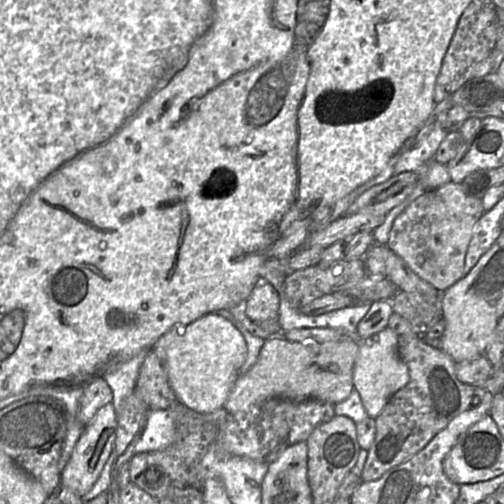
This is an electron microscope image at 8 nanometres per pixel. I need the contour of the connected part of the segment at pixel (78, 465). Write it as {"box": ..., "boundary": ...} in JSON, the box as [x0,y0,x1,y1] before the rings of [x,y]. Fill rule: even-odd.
{"box":[61,403,117,496],"boundary":[[[113,403],[102,406],[93,419],[85,426],[71,458],[61,472],[61,483],[80,496],[88,493],[97,481],[109,459],[116,439],[117,415]]]}

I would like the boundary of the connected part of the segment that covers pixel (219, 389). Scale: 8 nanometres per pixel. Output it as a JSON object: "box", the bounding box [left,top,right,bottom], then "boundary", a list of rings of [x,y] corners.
{"box":[153,313,247,413],"boundary":[[[208,313],[188,324],[177,324],[158,339],[153,350],[164,367],[168,382],[180,403],[197,413],[211,413],[228,399],[247,357],[247,345],[235,324],[220,313]]]}

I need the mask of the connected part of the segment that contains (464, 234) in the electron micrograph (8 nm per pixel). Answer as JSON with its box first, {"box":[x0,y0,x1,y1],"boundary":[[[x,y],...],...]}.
{"box":[387,181,483,292],"boundary":[[[450,181],[439,188],[425,191],[406,207],[393,222],[387,246],[397,256],[401,257],[421,279],[428,282],[439,292],[444,292],[464,277],[465,256],[473,228],[483,213],[482,199],[466,194],[461,183]]]}

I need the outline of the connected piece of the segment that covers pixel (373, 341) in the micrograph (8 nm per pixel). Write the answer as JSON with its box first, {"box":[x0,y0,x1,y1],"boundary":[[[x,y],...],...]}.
{"box":[353,328,410,419],"boundary":[[[384,328],[377,334],[358,341],[359,351],[355,360],[353,370],[354,389],[360,395],[362,404],[369,417],[376,419],[391,397],[401,388],[406,386],[410,380],[409,369],[399,355],[398,335],[390,328]]]}

